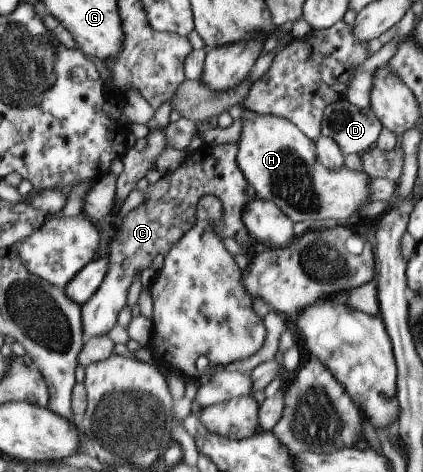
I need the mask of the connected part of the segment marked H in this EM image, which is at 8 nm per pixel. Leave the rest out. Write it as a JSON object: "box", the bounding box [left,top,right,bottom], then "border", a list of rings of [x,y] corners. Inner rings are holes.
{"box":[236,110,372,229],"border":[[[244,110],[243,115],[241,117],[242,120],[242,133],[240,133],[240,139],[238,139],[238,151],[236,155],[236,163],[240,168],[240,171],[244,174],[244,177],[248,180],[248,183],[252,185],[254,191],[256,192],[256,196],[258,198],[262,198],[266,201],[273,201],[276,205],[288,216],[288,219],[295,224],[298,221],[302,221],[302,223],[307,223],[312,229],[314,228],[330,228],[332,225],[338,226],[340,221],[353,220],[353,224],[359,220],[360,211],[365,204],[372,202],[370,199],[370,189],[368,189],[368,181],[372,179],[366,171],[352,171],[346,163],[336,171],[336,169],[332,169],[330,171],[329,168],[324,167],[317,160],[317,153],[315,152],[315,140],[310,139],[305,133],[300,131],[299,127],[296,127],[292,121],[288,121],[288,119],[284,119],[284,117],[280,117],[278,115],[270,115],[270,113],[266,115],[260,115],[260,113],[256,113],[256,111]]]}

